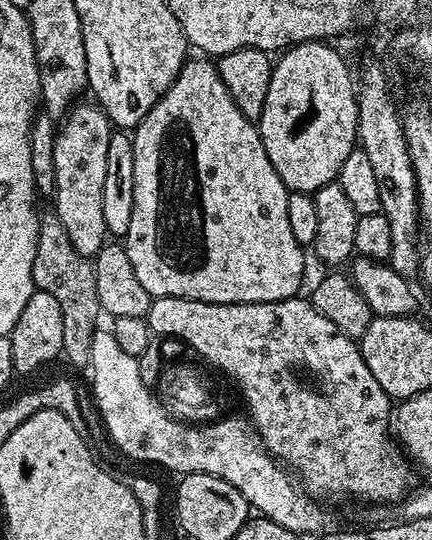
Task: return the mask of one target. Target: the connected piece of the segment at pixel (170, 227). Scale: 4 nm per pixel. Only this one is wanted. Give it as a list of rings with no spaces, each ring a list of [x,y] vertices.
[[[189,58],[185,60],[180,76],[172,83],[170,90],[166,90],[166,94],[162,94],[162,98],[152,107],[150,114],[146,114],[146,118],[142,118],[142,122],[136,125],[131,133],[132,145],[134,146],[134,215],[130,218],[130,230],[128,235],[123,237],[122,243],[130,254],[130,266],[134,266],[134,274],[138,274],[138,282],[142,282],[142,286],[146,286],[146,290],[153,298],[157,296],[177,296],[178,298],[186,298],[187,300],[197,300],[198,302],[210,302],[211,304],[257,304],[258,302],[278,302],[279,300],[290,300],[297,295],[296,292],[300,288],[300,283],[304,280],[304,252],[305,249],[298,242],[298,238],[294,238],[294,233],[290,231],[290,221],[286,214],[286,202],[288,201],[288,188],[282,182],[282,178],[278,178],[278,170],[274,170],[274,166],[270,166],[270,158],[266,154],[266,146],[262,146],[262,138],[260,137],[260,129],[253,121],[246,118],[246,114],[242,114],[242,110],[238,110],[238,106],[234,102],[234,98],[230,98],[230,94],[226,90],[226,86],[220,77],[220,69],[211,59],[208,58]]]

